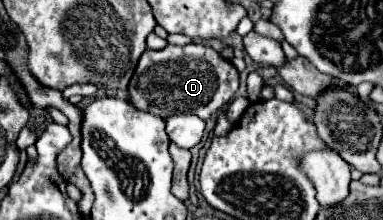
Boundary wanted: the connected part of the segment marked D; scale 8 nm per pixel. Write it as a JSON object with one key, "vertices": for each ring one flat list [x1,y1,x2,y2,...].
{"vertices":[[190,43,184,47,168,45,160,51,146,49,136,65,136,71,128,85,130,103,146,113,154,113,168,119,178,113,194,113,200,119,210,119,210,115,222,109,238,91,238,71,236,67,222,59,212,47,202,43]]}

